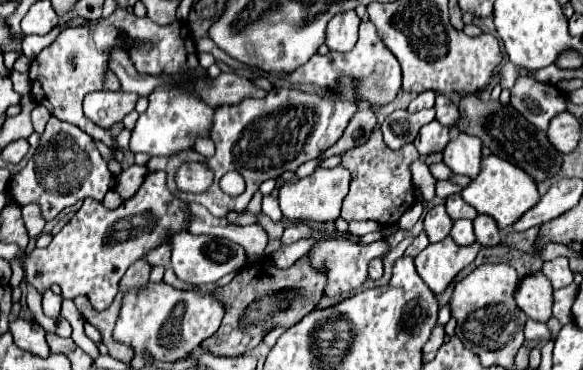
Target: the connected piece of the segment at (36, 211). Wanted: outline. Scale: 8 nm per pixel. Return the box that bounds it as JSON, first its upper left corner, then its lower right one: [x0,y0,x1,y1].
[22,205,46,237]

